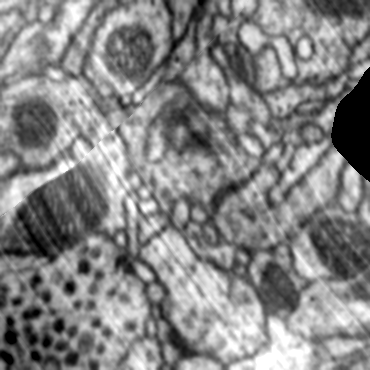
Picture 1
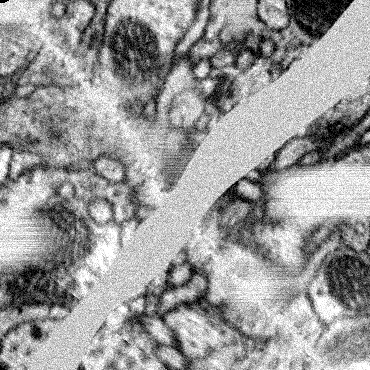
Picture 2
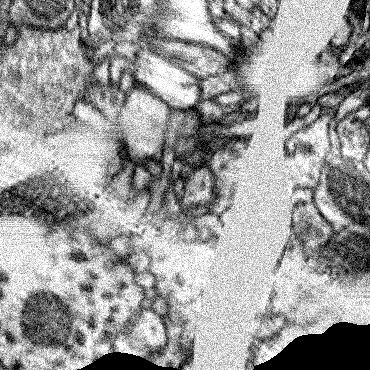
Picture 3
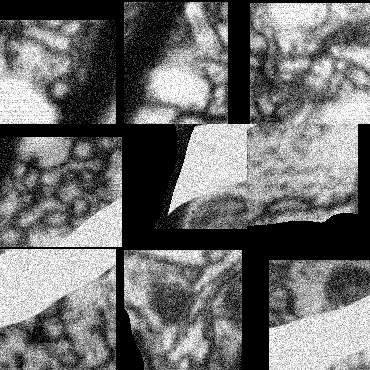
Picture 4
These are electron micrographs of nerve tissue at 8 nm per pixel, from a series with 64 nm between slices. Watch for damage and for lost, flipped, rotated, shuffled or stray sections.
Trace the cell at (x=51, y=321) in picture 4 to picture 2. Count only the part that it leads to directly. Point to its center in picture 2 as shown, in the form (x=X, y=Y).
(x=155, y=326)

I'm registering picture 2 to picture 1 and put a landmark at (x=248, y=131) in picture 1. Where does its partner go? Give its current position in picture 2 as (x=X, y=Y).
(x=255, y=179)

